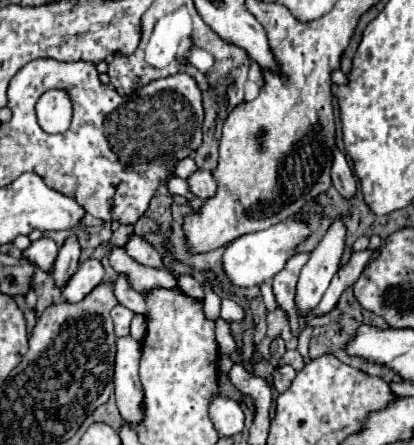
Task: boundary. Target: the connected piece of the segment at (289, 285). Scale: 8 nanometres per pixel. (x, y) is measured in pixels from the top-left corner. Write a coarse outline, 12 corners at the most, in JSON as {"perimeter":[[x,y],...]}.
{"perimeter":[[298,252],[272,278],[278,306],[288,312],[294,336],[300,334],[294,294],[310,252]]}

